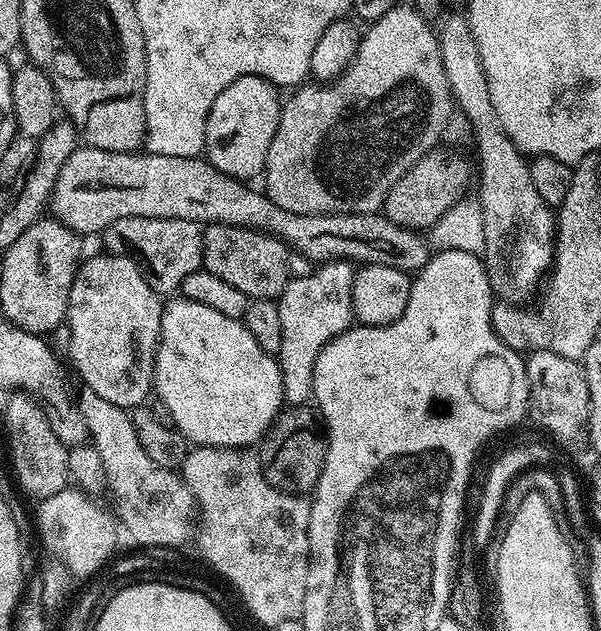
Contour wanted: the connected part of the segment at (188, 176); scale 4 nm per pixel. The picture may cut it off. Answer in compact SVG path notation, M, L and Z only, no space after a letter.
M79 147L63 163L63 171L53 188L51 202L52 216L62 221L68 229L88 235L104 234L105 228L115 219L128 217L154 217L155 219L187 219L198 223L220 223L241 225L244 229L259 229L271 233L291 247L292 252L301 253L314 263L327 261L348 261L361 265L382 265L395 267L408 273L416 273L429 261L431 249L428 240L416 230L399 227L391 223L383 212L376 213L292 213L283 211L264 192L252 189L252 184L236 177L220 173L214 165L201 157L176 157L175 155L155 155L148 151L136 153L116 153L92 147Z

